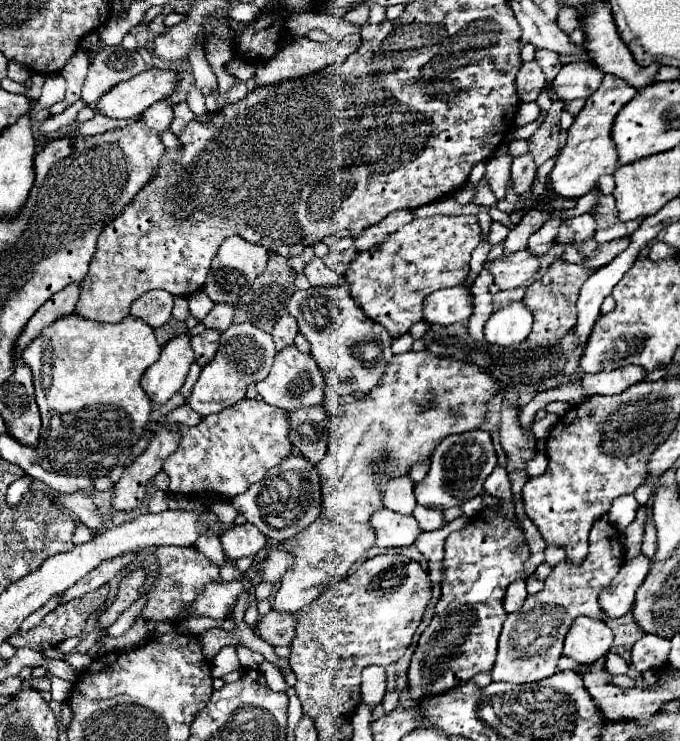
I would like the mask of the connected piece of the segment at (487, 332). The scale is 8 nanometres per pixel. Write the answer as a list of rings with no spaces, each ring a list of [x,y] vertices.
[[[512,303],[490,315],[484,325],[484,337],[498,347],[520,345],[532,329],[532,313],[524,303]]]

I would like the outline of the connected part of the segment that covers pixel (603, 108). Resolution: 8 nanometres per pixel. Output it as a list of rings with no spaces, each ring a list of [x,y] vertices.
[[[606,73],[600,87],[586,99],[584,109],[576,115],[570,131],[568,141],[564,149],[558,155],[558,161],[550,173],[550,189],[566,199],[582,197],[590,189],[596,187],[596,181],[604,173],[614,173],[618,157],[616,157],[616,145],[612,141],[612,125],[620,109],[636,95],[636,89],[630,87],[626,81],[622,81],[616,75]]]

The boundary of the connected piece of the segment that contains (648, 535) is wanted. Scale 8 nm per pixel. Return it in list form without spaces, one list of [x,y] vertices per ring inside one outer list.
[[[648,523],[642,539],[642,553],[652,559],[654,551],[656,551],[656,529],[654,529],[654,523]]]

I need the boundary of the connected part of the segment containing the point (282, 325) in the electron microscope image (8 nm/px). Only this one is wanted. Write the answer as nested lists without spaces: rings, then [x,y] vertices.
[[[284,315],[276,321],[274,329],[272,329],[272,337],[274,337],[274,345],[278,351],[282,351],[284,347],[294,343],[294,337],[298,335],[298,325],[296,319],[292,315]]]

